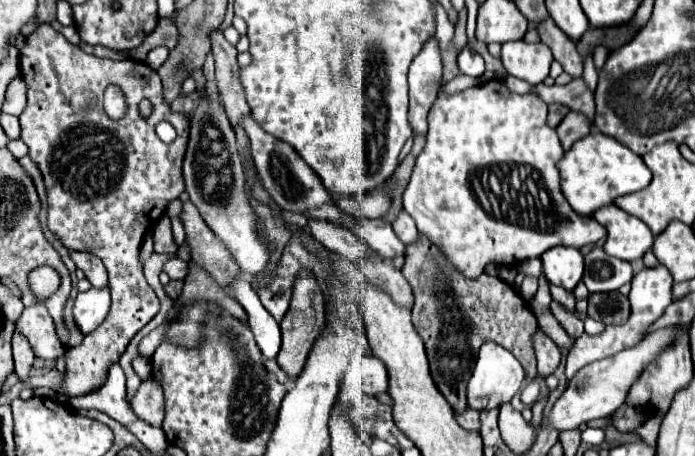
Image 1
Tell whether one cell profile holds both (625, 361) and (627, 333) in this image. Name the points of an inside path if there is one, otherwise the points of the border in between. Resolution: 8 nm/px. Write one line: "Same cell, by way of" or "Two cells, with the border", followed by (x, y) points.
Two cells, with the border (569, 380), (583, 367), (591, 363), (612, 357), (625, 349), (636, 347), (644, 342), (648, 335)

